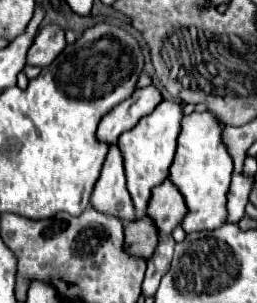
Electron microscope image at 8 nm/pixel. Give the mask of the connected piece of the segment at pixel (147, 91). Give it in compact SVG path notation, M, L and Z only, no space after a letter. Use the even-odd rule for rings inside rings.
M141 74L136 84L135 93L121 101L115 109L111 109L107 115L103 115L103 121L97 129L97 139L107 145L117 145L117 139L127 129L135 127L141 117L151 113L155 105L161 101L159 91L151 84L151 77ZM148 86L149 87L146 87ZM142 88L143 89L139 89Z

